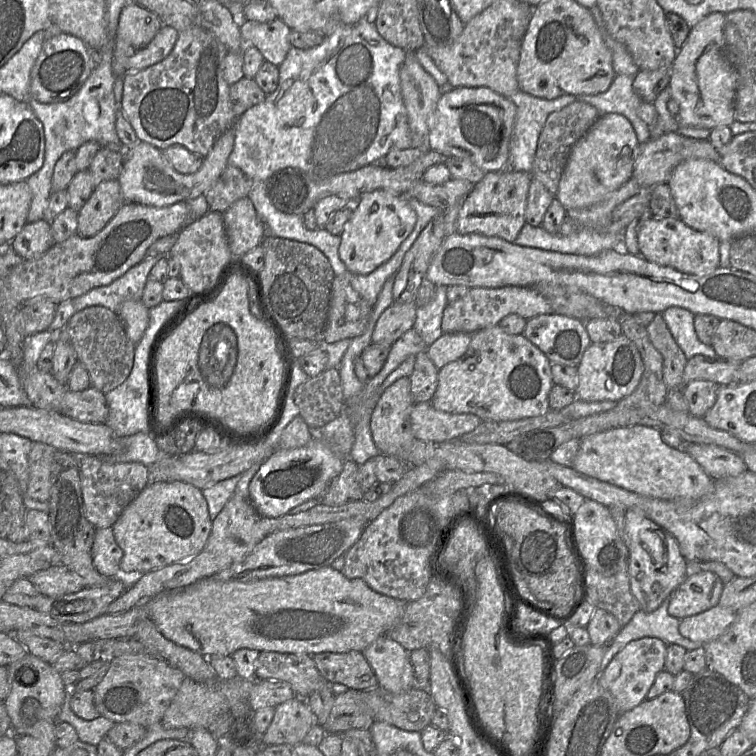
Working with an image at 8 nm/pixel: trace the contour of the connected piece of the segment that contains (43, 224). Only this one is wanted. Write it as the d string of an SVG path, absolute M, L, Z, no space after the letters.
M45 219L27 222L10 244L24 260L40 257L55 244L51 223Z

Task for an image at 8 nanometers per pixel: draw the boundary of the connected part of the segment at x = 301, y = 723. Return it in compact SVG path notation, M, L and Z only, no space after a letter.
M295 697L275 707L273 720L261 736L263 745L296 745L318 724L305 699Z

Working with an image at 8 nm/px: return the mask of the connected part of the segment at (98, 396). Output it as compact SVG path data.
M91 386L83 391L67 388L61 400L60 412L81 422L104 424L109 408L105 394Z

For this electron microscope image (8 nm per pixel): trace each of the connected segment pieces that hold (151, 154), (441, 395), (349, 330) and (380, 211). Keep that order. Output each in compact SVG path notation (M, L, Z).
M234 126L225 131L203 158L199 170L193 174L180 174L173 169L162 151L145 142L126 148L122 170L118 177L121 194L125 202L153 207L166 207L177 202L186 202L204 195L217 181L227 166L227 160L234 145Z
M499 325L481 329L472 334L467 352L438 371L437 388L430 400L434 409L442 412L470 413L482 421L511 421L544 415L549 411L548 394L554 385L551 362L523 334L507 334Z
M336 275L331 284L324 343L354 339L366 329L372 311L365 299L342 276Z
M376 190L362 195L354 202L352 215L340 234L338 249L340 259L348 271L366 275L393 256L416 223L416 213L408 199L404 194Z

